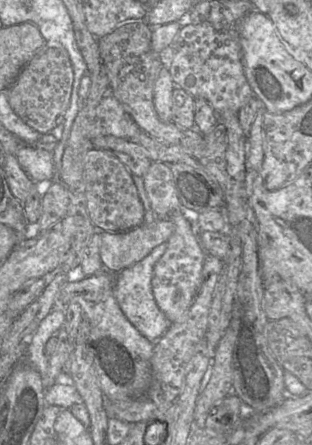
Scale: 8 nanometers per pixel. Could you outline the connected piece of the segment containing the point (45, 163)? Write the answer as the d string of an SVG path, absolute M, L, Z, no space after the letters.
M26 145L16 152L20 166L34 183L47 183L54 178L53 154L34 145Z

